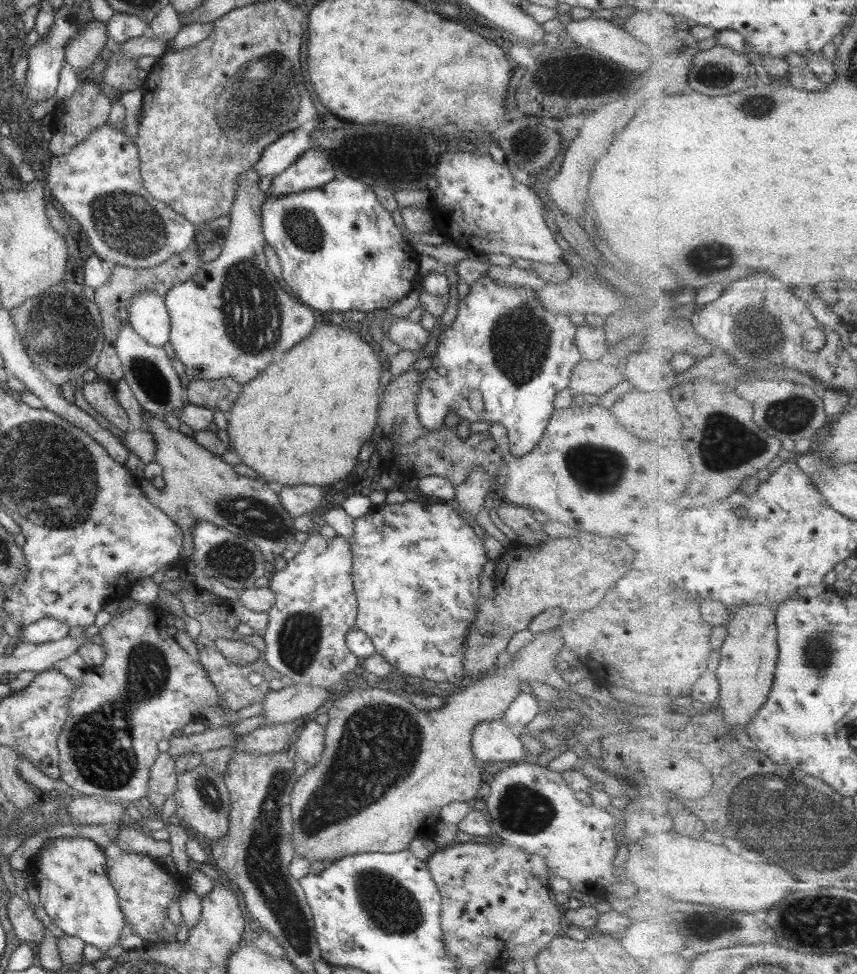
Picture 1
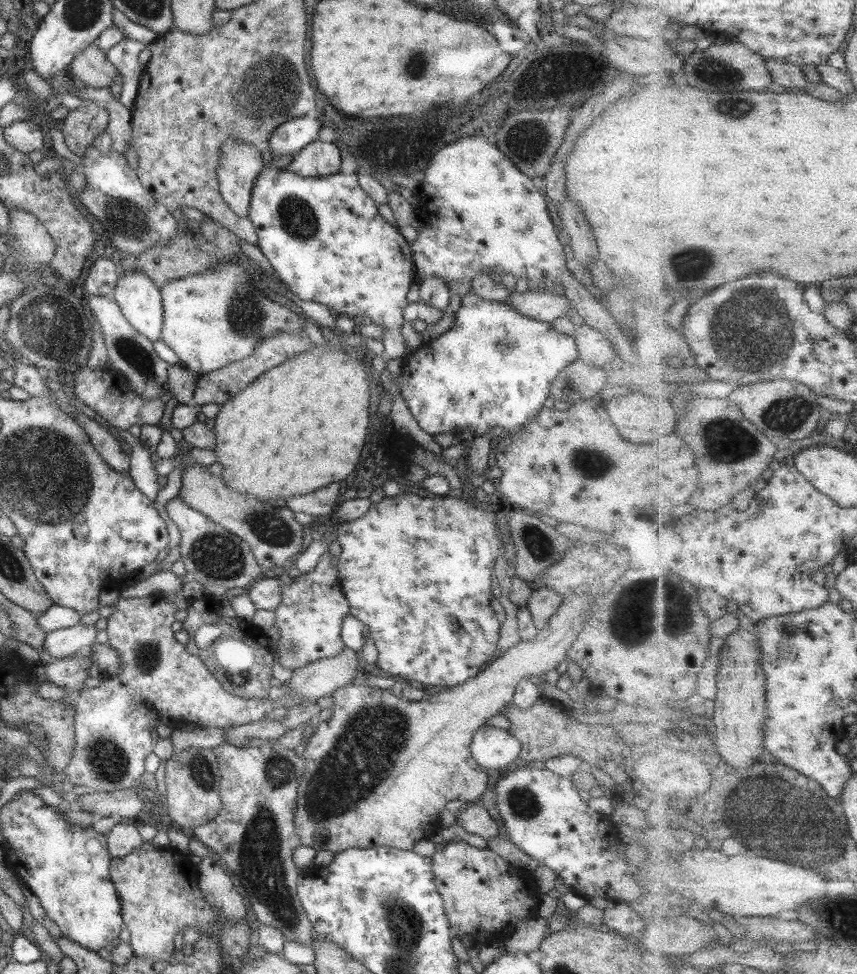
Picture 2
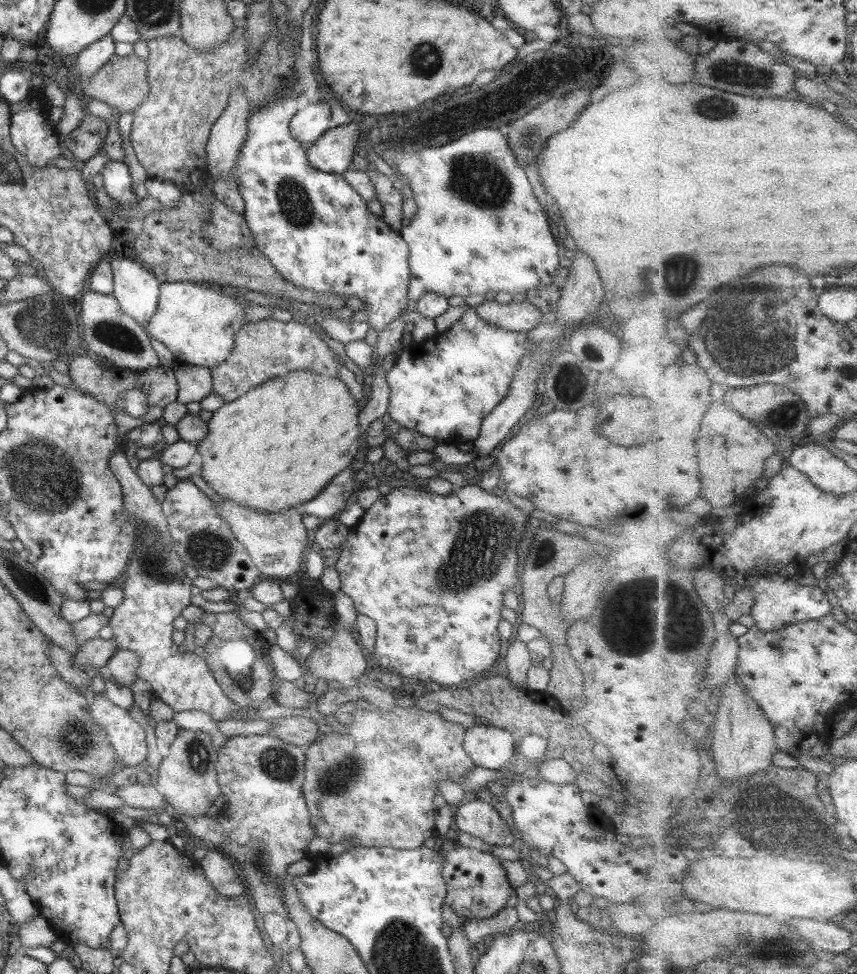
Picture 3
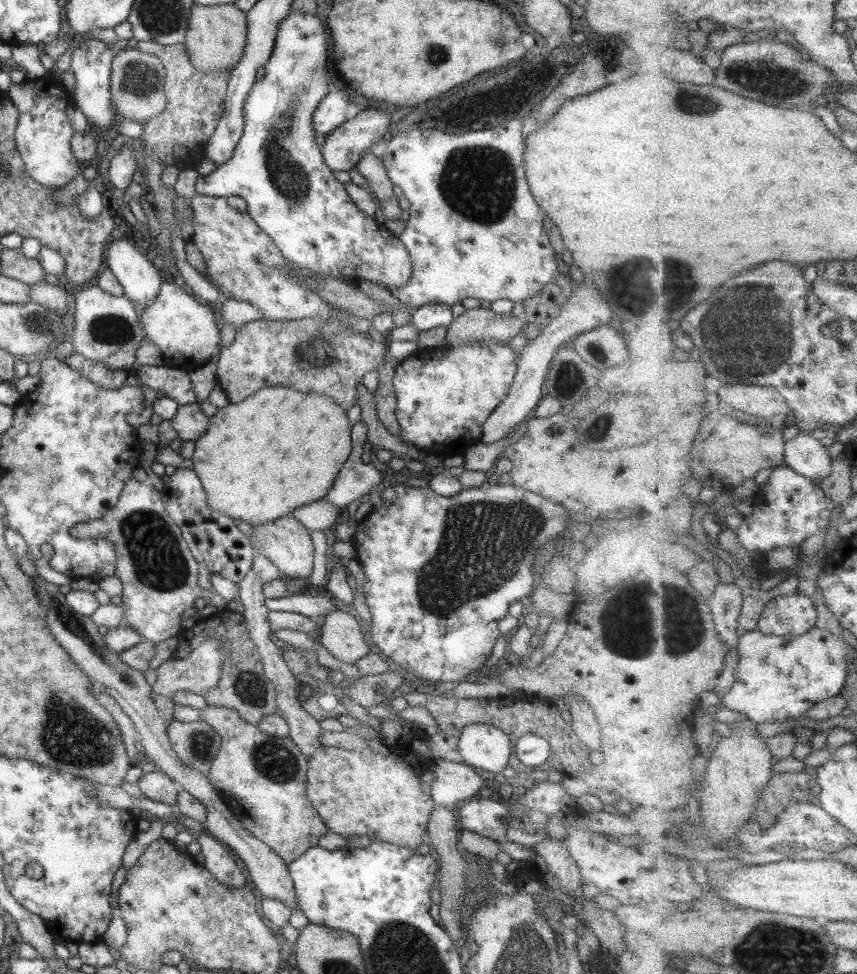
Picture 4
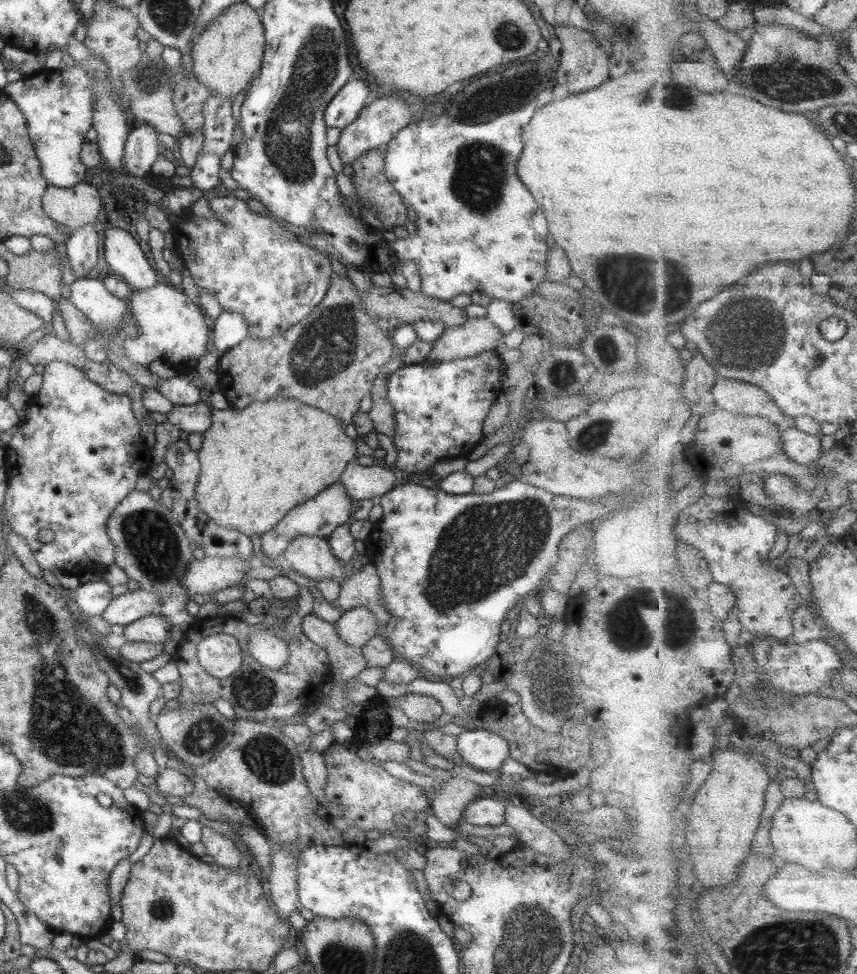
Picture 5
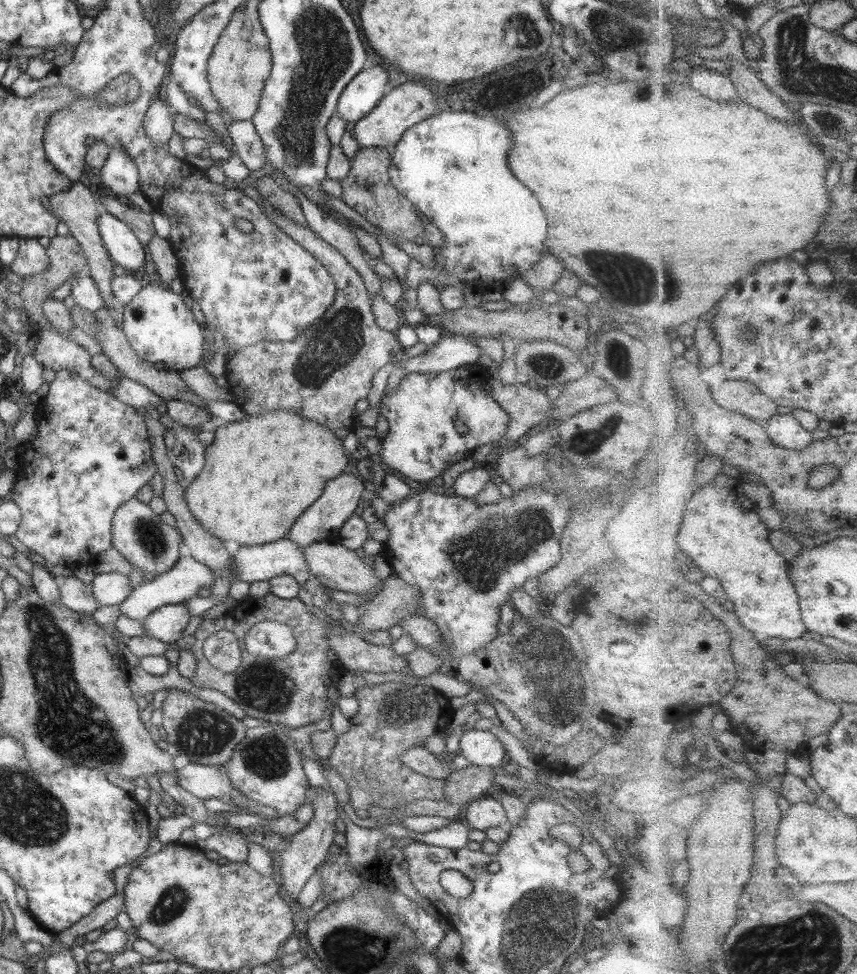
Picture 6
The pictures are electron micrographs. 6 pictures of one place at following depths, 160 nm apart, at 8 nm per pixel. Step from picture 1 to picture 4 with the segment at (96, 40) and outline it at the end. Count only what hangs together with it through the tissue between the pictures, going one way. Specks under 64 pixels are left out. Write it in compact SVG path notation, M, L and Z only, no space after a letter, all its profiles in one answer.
M119 46L114 52L110 66L110 93L114 111L119 118L138 124L147 123L165 109L166 96L162 91L165 69L162 62L154 54L141 52L137 48Z

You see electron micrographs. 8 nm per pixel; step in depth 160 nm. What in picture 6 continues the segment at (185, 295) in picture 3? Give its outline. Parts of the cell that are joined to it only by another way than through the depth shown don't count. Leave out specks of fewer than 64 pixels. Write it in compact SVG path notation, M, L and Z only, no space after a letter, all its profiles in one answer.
M150 281L144 283L142 289L125 305L123 305L121 330L124 331L127 344L133 352L145 362L163 362L171 372L185 370L201 365L203 335L201 328L193 319L193 315L180 295L169 288Z

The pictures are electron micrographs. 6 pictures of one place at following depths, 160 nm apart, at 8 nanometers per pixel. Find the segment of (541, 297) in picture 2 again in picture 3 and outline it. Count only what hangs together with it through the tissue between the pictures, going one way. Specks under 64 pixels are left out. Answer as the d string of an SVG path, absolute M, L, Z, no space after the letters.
M490 298L474 308L475 314L489 326L496 326L509 332L526 333L540 323L542 312L523 300L499 304Z

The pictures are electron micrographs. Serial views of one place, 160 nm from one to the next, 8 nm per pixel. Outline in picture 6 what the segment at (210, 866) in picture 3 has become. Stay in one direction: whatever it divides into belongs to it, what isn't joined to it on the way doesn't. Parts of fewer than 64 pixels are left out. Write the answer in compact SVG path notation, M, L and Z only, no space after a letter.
M217 829L209 838L196 840L192 846L203 853L213 850L221 858L226 858L231 863L245 861L247 854L246 841L237 831L232 829Z

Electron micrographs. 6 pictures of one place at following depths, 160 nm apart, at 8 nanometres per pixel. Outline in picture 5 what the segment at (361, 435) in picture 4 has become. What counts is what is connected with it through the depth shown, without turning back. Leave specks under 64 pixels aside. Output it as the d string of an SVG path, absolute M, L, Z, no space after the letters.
M355 459L345 465L339 482L354 503L373 496L383 496L397 485L393 473L386 466L362 466Z

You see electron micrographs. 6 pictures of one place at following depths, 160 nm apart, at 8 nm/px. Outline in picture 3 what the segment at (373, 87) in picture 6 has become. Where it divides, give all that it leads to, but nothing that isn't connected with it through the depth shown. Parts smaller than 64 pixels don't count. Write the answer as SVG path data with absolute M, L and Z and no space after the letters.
M316 101L304 102L289 121L287 128L295 142L312 144L332 125L329 106L325 102Z

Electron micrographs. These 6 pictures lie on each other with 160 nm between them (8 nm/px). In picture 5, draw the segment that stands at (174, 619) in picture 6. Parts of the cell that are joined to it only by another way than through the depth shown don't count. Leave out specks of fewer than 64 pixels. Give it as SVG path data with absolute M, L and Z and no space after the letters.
M149 615L126 625L122 632L125 642L163 643L173 628L163 618Z

